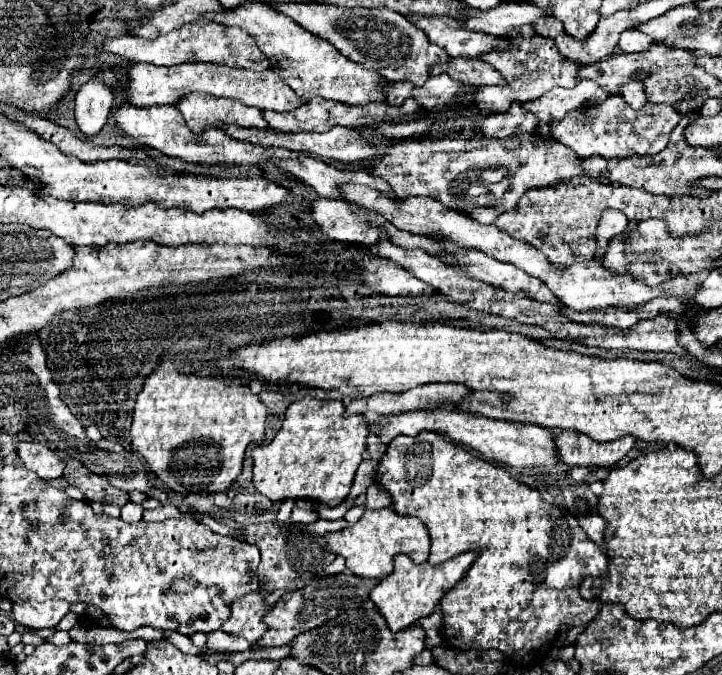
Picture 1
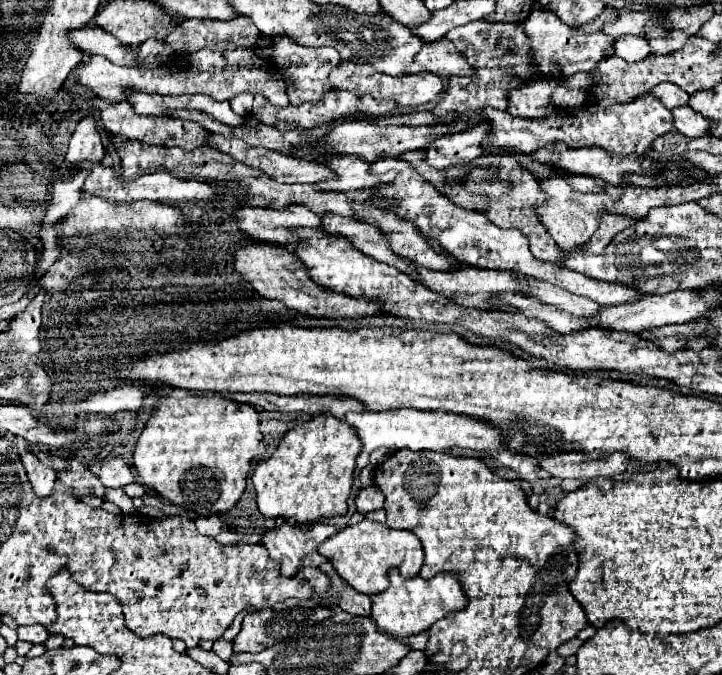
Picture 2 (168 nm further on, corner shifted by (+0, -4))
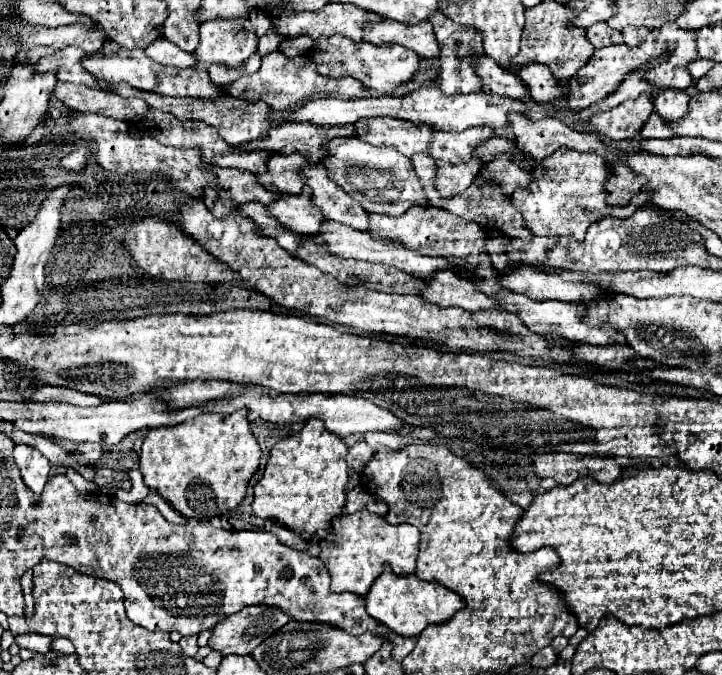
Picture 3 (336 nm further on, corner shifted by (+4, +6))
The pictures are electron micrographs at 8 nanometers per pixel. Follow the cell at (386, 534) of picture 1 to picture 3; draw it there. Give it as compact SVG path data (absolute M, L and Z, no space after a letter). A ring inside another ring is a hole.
M360 510L348 516L338 516L332 522L332 532L320 540L320 560L330 572L332 592L354 592L358 596L366 596L372 582L380 576L382 564L390 564L392 572L398 576L414 574L418 542L420 534L414 526L392 526L382 516Z

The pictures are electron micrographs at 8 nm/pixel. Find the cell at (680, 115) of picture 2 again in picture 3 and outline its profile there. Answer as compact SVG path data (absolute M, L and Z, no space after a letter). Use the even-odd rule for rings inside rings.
M664 88L656 94L654 108L662 118L678 120L680 116L684 116L684 112L688 112L688 96L682 90Z

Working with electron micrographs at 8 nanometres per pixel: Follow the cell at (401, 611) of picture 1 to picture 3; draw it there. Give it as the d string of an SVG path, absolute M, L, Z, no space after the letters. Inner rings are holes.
M386 564L384 572L370 586L370 592L366 596L366 608L368 608L368 614L372 614L372 618L386 624L398 636L414 638L414 636L420 636L420 632L430 624L448 622L458 610L464 608L464 598L436 582L418 580L414 574L396 576Z

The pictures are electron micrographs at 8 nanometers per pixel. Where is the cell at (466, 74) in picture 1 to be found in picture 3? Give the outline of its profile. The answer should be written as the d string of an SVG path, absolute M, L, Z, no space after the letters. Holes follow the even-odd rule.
M380 16L376 22L364 24L364 40L370 44L400 44L404 48L412 48L422 58L436 58L440 48L432 32L432 24L428 20L418 24L402 24Z

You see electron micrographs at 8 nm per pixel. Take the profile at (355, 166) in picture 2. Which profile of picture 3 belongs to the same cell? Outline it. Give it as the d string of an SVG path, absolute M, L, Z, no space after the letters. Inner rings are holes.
M300 154L290 156L270 156L268 158L268 170L260 176L256 176L258 184L262 184L268 192L274 194L298 194L304 188L304 180L300 178L302 164L308 164Z

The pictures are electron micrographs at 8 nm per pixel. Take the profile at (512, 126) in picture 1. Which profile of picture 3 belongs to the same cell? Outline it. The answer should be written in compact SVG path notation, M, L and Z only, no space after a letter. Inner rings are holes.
M360 118L354 122L360 140L374 146L394 146L404 156L426 152L434 130L392 118Z

